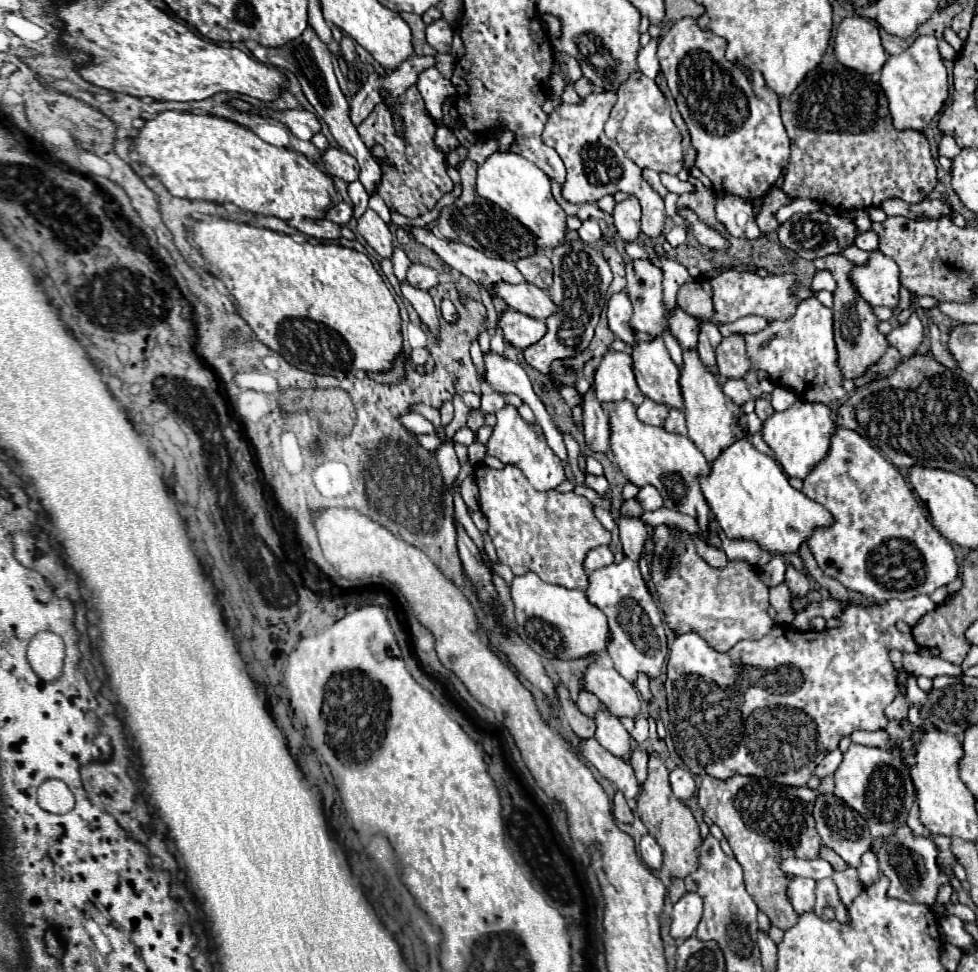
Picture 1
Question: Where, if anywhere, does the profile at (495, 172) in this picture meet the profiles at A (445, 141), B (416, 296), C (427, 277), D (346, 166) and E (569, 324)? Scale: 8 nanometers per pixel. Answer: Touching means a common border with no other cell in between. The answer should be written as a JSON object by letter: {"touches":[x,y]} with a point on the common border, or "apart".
{"A":"apart","B":"apart","C":"apart","D":"apart","E":{"touches":[557,245]}}

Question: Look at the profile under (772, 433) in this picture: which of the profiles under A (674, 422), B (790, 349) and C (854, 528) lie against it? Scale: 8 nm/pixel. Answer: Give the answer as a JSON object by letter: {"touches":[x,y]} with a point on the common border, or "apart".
{"A":"apart","B":{"touches":[813,403]},"C":{"touches":[824,457]}}

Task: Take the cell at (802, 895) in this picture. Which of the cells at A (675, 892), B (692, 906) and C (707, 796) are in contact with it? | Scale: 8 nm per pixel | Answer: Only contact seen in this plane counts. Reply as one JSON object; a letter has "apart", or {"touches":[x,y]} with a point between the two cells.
{"A":"apart","B":"apart","C":{"touches":[788,897]}}

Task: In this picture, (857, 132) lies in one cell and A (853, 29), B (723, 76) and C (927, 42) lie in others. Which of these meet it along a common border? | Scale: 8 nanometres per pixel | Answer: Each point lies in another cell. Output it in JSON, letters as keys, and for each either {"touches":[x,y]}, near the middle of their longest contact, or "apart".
{"A":{"touches":[851,67]},"B":{"touches":[785,131]},"C":{"touches":[890,113]}}

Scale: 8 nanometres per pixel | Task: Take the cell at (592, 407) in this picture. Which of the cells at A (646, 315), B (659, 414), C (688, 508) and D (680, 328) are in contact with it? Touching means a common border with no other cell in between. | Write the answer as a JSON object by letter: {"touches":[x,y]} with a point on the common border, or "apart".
{"A":"apart","B":"apart","C":{"touches":[609,425]},"D":"apart"}

